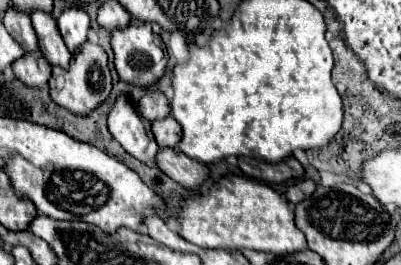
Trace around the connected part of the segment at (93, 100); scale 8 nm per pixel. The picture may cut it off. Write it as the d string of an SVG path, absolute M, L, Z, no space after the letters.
M84 43L84 47L72 57L72 67L68 71L60 71L58 67L52 69L50 97L54 103L72 111L74 115L88 117L94 109L98 109L108 99L110 91L112 91L112 77L108 69L108 57L100 45Z

